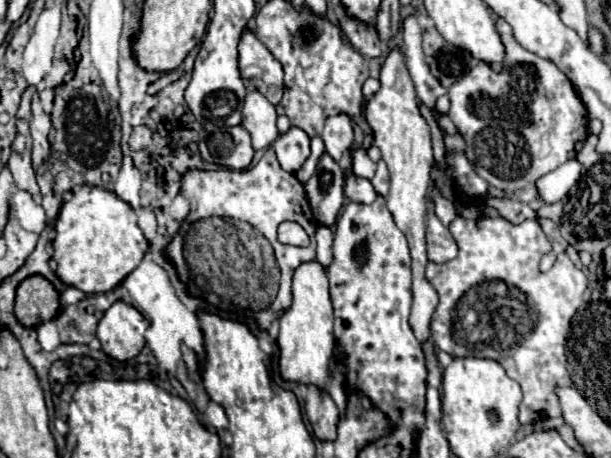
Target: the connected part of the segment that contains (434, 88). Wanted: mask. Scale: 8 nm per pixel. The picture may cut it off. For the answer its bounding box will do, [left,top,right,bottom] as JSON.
[403,16,455,134]

